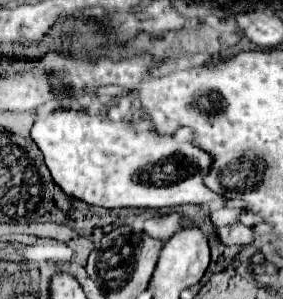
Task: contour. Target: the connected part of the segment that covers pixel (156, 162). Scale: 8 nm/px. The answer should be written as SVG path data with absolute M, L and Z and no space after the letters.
M55 110L51 112L47 118L37 120L31 128L31 140L35 140L35 144L39 146L39 150L43 152L43 160L45 166L49 168L55 184L71 198L83 200L87 204L93 206L103 206L103 208L125 208L125 206L137 206L137 208L163 208L163 206L179 206L179 204L203 204L209 200L223 200L219 194L211 192L205 184L203 184L203 176L209 172L211 166L211 156L205 154L203 150L199 150L195 144L191 142L175 142L173 138L161 138L157 136L157 132L135 132L135 124L133 122L111 122L105 116L89 116L85 110Z

